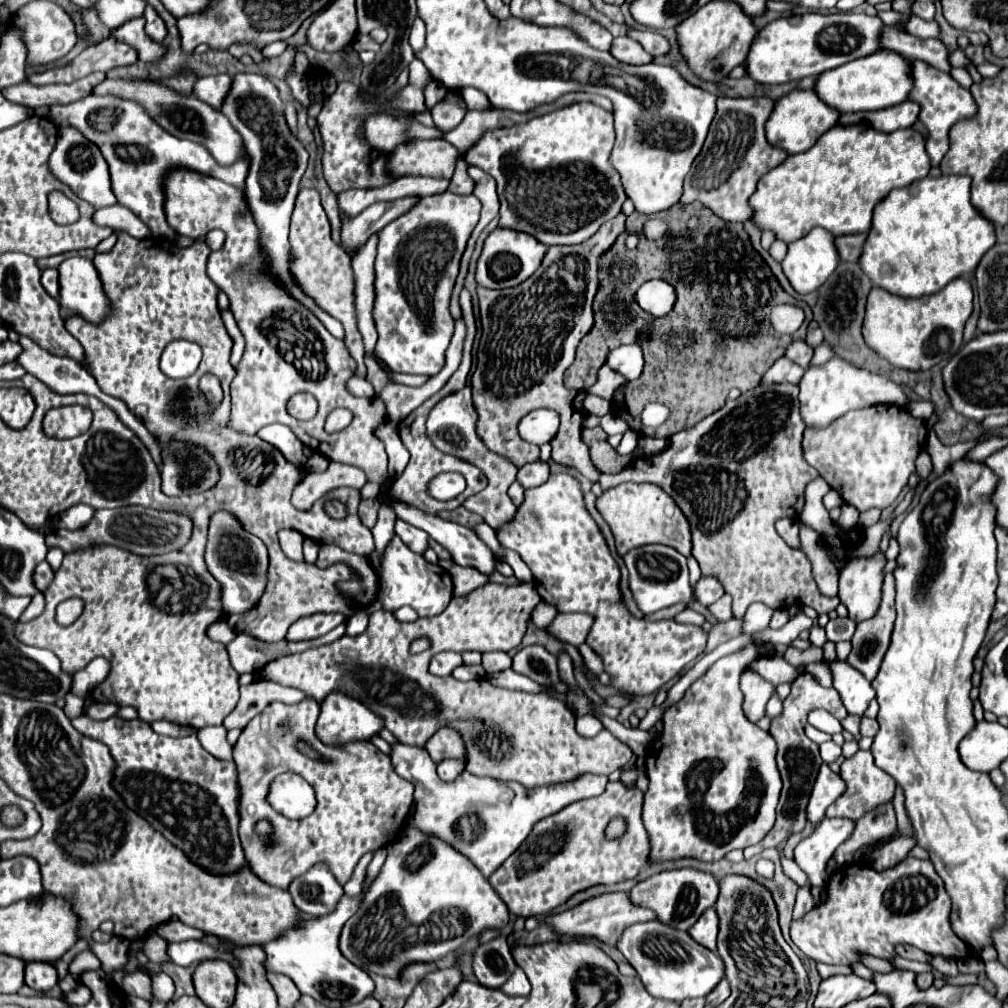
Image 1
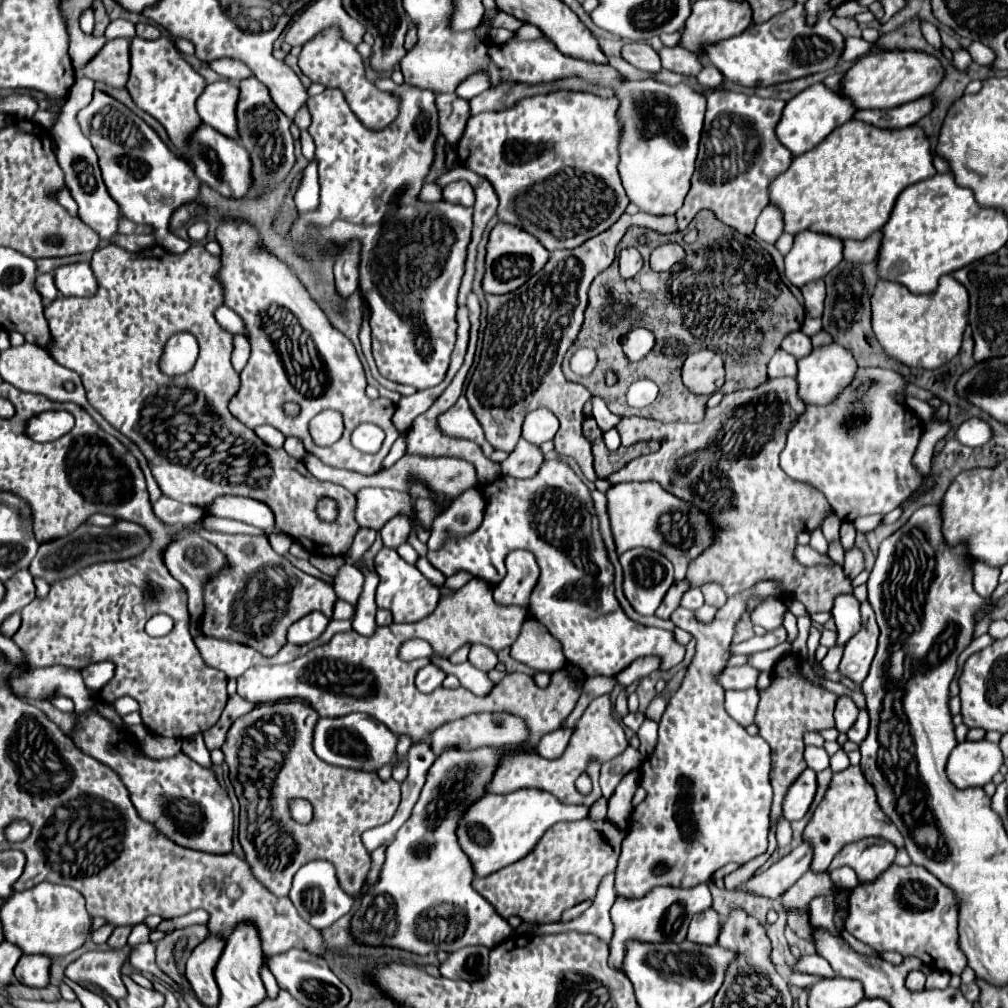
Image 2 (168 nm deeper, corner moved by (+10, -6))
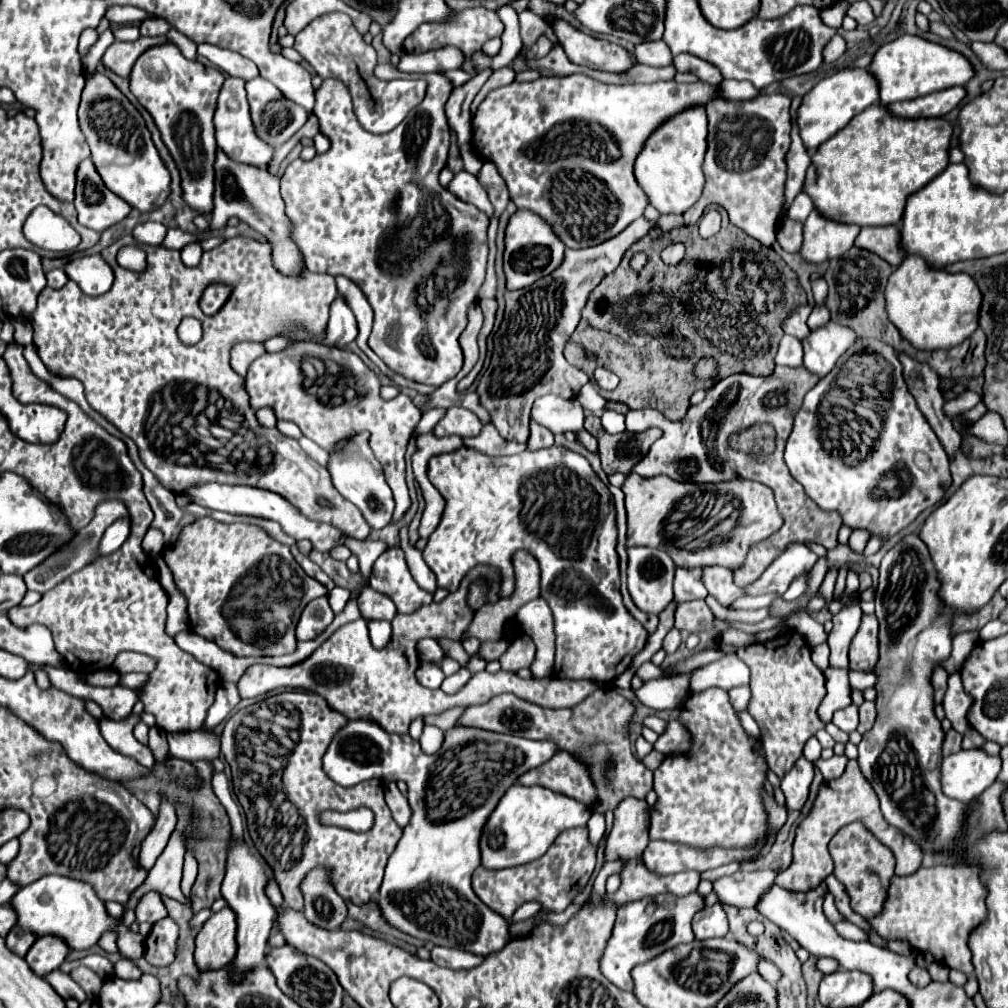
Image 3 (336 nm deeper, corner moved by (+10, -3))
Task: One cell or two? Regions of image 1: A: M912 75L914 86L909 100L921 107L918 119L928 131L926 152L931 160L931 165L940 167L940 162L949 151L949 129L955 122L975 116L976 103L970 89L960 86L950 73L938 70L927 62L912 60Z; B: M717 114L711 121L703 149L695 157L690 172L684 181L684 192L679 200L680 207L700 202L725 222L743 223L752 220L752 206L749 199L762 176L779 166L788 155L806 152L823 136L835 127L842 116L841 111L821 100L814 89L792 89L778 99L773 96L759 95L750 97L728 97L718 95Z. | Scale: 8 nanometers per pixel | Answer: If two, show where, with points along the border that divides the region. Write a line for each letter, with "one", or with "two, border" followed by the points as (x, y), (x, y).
A: one
B: two, border (776, 99), (774, 107), (764, 123), (766, 139), (773, 146), (779, 147), (788, 154)

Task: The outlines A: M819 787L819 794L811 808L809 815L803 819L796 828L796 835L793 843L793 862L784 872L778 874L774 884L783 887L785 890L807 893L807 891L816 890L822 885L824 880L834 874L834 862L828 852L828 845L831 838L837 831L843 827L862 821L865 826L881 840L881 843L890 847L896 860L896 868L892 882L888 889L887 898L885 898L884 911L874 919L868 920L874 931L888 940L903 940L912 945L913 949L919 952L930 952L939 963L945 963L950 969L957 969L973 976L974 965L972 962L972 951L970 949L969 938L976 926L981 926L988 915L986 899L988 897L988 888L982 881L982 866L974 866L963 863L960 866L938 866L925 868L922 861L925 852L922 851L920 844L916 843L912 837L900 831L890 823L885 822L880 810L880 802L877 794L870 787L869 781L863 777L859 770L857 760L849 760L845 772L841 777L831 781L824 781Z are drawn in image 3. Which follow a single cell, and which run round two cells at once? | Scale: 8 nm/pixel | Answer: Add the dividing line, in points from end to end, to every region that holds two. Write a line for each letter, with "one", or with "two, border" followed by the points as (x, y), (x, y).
A: two, border (922, 866), (912, 874), (905, 876), (894, 875)

